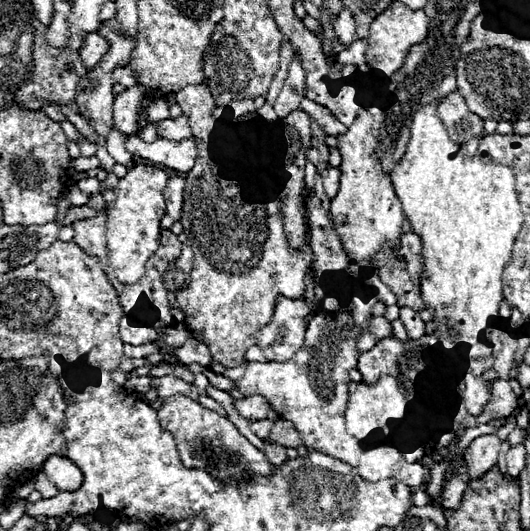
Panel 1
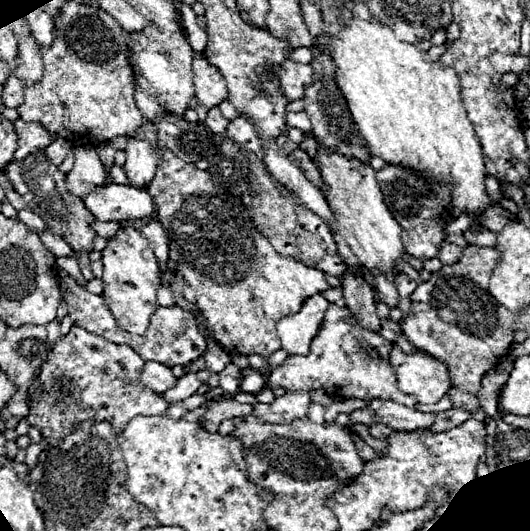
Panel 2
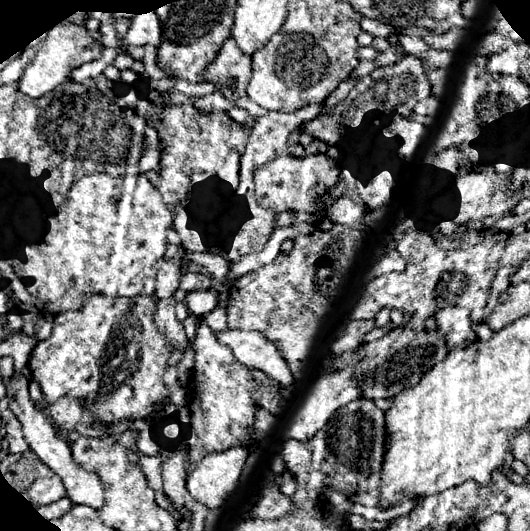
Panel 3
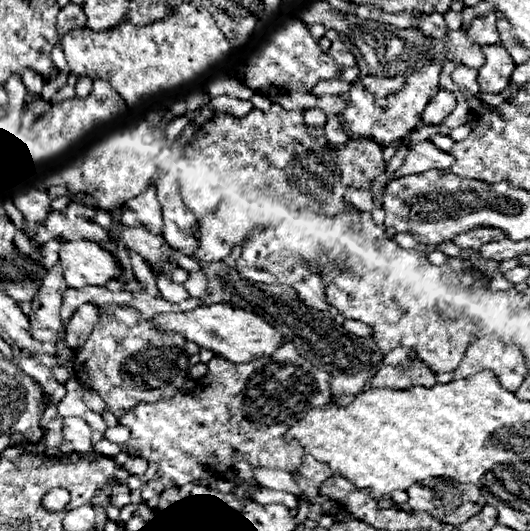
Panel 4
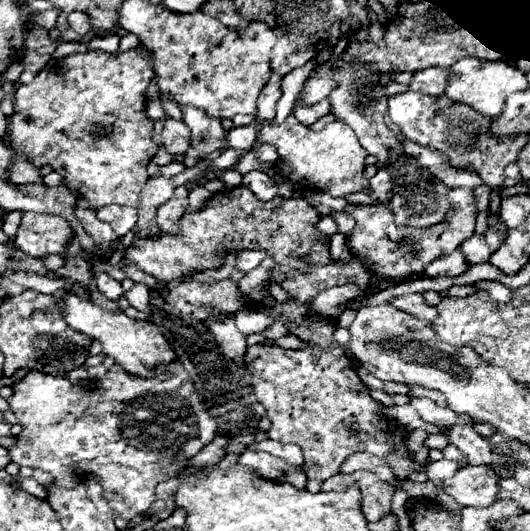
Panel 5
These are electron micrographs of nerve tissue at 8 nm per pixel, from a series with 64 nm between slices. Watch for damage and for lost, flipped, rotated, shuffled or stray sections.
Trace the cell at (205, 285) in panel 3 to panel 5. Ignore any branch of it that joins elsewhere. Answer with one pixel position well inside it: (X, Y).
(208, 135)

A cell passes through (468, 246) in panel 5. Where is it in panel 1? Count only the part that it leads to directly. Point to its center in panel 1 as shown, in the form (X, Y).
(126, 76)

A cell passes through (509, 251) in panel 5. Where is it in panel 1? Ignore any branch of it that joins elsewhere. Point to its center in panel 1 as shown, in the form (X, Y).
(95, 45)

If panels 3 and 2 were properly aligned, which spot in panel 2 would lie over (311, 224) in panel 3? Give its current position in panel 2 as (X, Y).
(170, 277)

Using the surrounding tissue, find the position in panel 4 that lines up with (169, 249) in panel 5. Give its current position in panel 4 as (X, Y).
(204, 222)

